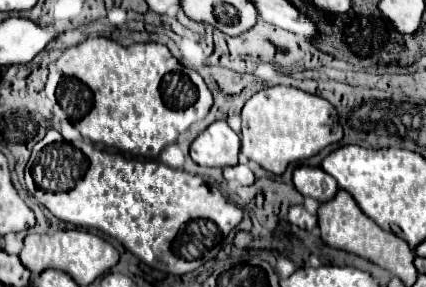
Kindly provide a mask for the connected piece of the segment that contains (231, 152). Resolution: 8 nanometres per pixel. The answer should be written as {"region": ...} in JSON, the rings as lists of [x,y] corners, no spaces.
{"region":[[[215,121],[191,145],[191,159],[203,167],[237,165],[237,155],[239,137],[227,121]]]}

